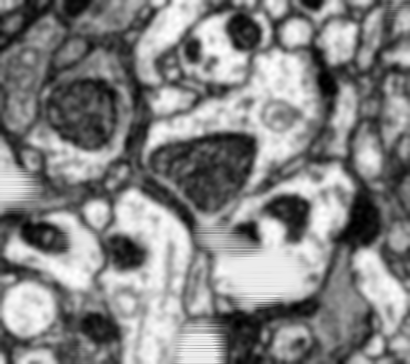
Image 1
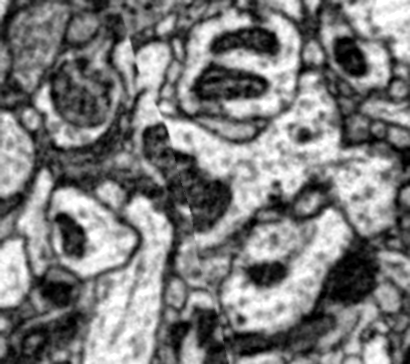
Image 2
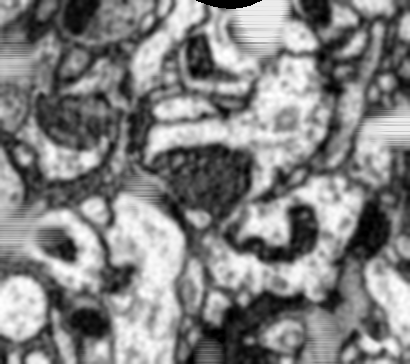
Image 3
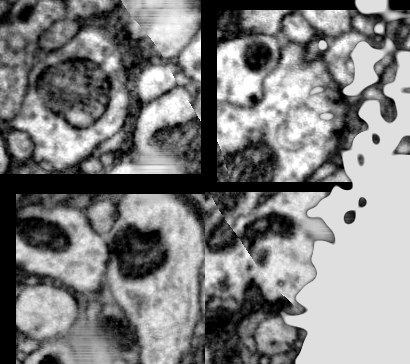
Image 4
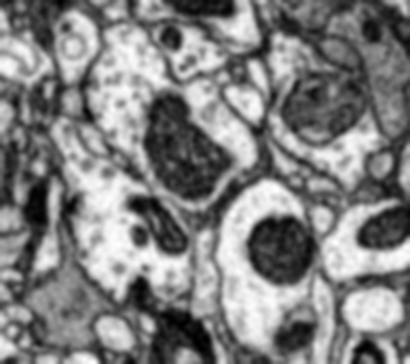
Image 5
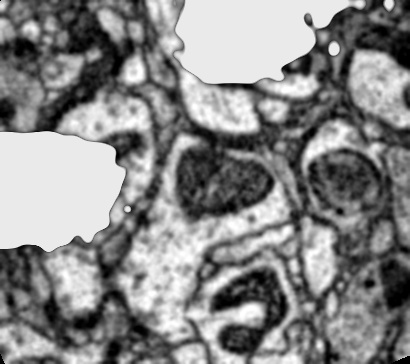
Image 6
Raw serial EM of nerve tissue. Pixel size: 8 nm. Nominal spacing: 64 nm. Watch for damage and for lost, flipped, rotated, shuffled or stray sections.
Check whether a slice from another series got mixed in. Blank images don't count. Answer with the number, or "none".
none

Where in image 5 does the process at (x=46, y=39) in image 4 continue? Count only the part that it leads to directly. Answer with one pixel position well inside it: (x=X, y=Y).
(x=337, y=50)

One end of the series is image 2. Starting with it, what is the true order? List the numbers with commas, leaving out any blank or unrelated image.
2, 6, 3, 1, 4, 5

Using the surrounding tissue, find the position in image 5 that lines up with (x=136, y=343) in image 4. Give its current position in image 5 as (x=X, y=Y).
(x=283, y=343)

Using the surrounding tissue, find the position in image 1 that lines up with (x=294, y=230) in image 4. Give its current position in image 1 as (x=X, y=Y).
(x=300, y=212)

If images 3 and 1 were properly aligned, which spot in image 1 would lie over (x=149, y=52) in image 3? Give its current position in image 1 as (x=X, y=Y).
(x=144, y=45)

